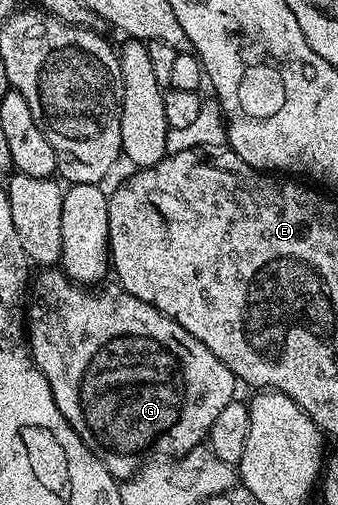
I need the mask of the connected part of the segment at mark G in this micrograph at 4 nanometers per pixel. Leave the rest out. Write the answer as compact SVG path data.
M55 266L44 267L40 272L43 273L36 280L34 277L30 281L29 299L25 304L25 339L31 354L31 361L41 370L41 374L45 374L45 382L49 382L49 390L53 390L53 402L57 402L57 410L65 414L65 422L73 426L81 442L89 446L91 453L110 470L111 475L116 478L126 478L132 475L131 459L141 455L142 452L149 451L154 444L156 450L159 451L156 453L163 458L182 458L193 449L200 447L206 441L217 414L221 414L221 410L225 410L225 406L229 406L229 402L236 399L237 381L229 370L229 366L225 366L225 362L221 362L221 358L217 358L217 354L213 354L209 346L197 342L197 338L193 338L193 334L189 334L185 326L181 326L164 312L158 312L154 304L141 302L141 298L133 298L129 293L116 290L114 287L94 292L96 290L94 287L84 286L69 279Z

